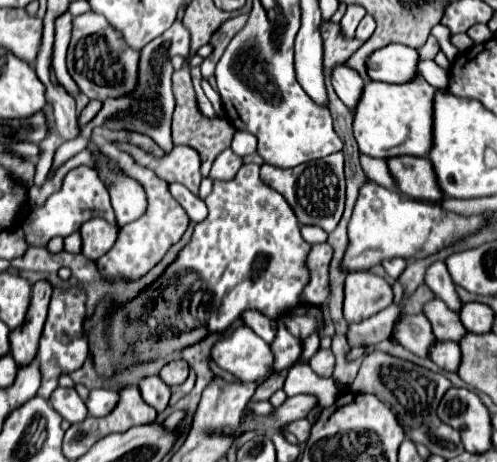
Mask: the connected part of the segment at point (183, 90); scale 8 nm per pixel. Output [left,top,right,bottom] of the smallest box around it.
[172,60,236,176]

